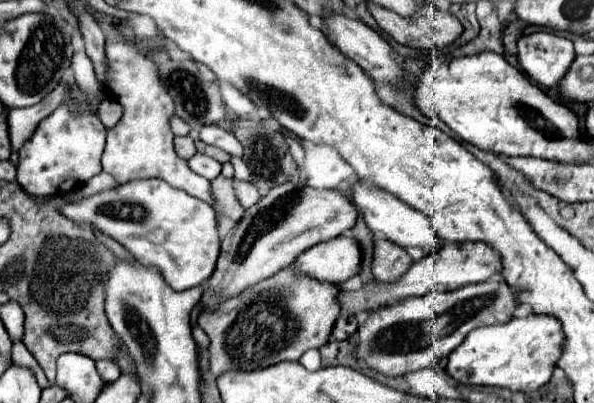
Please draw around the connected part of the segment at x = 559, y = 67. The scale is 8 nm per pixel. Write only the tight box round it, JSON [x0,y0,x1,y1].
[517,30,575,88]

